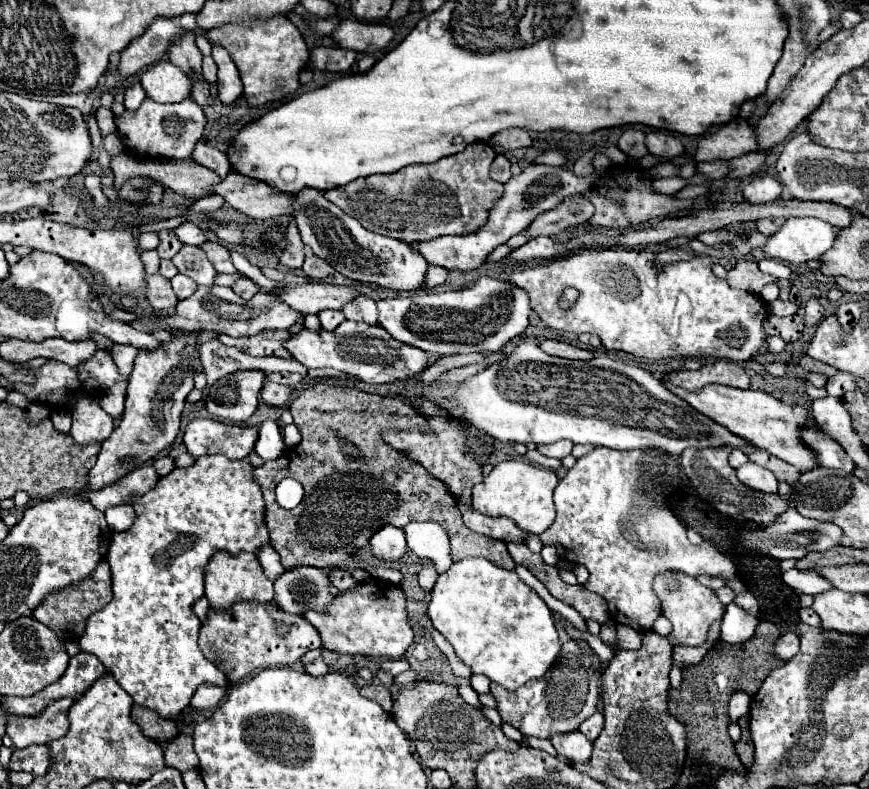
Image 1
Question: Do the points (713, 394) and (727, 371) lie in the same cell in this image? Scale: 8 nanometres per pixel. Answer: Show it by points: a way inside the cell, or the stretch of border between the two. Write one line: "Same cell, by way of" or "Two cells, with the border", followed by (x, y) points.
Two cells, with the border (667, 378), (673, 384), (688, 388), (690, 391), (700, 390), (709, 384), (732, 386), (733, 388), (743, 390), (750, 389)

